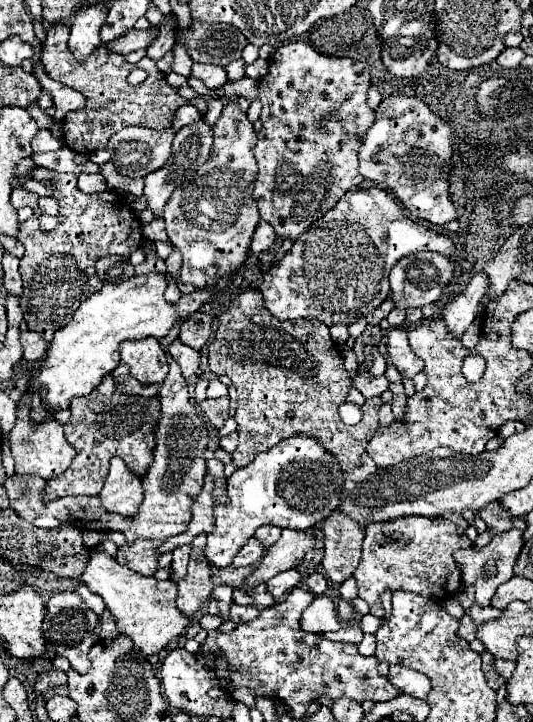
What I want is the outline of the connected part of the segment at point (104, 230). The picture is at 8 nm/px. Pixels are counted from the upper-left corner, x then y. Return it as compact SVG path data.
M35 168L33 178L55 180L53 198L59 202L57 216L61 216L61 220L51 232L43 232L35 218L21 222L17 240L25 246L25 254L19 266L23 276L23 294L19 300L29 330L49 340L55 330L73 318L73 312L85 298L101 290L103 282L95 274L95 260L109 254L123 256L123 250L135 252L141 248L143 234L141 222L133 210L129 212L129 204L125 204L127 200L119 192L105 190L85 194L79 190L75 174L59 174L49 168Z

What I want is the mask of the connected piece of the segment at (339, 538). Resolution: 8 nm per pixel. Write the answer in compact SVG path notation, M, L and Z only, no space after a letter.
M341 504L327 516L321 524L325 534L325 556L321 568L331 582L341 584L353 574L361 558L361 542L365 538L365 528L341 510Z

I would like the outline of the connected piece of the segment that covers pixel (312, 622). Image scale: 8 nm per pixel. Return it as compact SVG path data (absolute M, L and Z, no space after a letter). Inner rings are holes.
M315 596L315 600L305 608L301 616L301 628L311 634L323 634L329 630L339 630L343 622L339 620L337 606L329 596Z

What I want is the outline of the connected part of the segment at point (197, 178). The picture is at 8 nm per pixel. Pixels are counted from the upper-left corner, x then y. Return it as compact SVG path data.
M227 104L223 108L223 114L219 122L213 126L213 146L211 156L201 170L193 176L193 180L181 184L165 204L165 226L167 236L171 244L175 244L181 250L183 262L181 262L181 282L193 284L195 288L209 288L217 278L233 276L247 260L251 238L255 234L255 228L259 224L259 210L251 198L253 184L257 178L257 162L251 152L255 146L257 136L253 130L253 124L247 120L247 114L237 104Z

